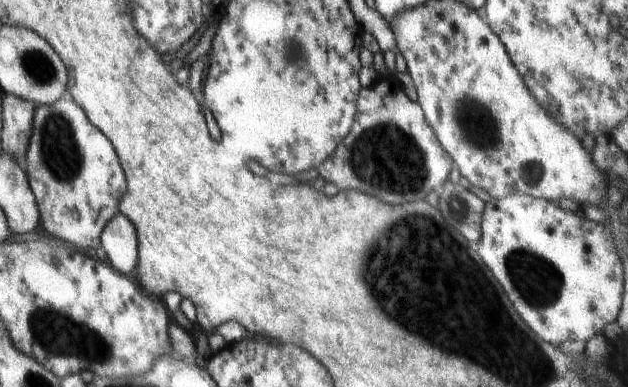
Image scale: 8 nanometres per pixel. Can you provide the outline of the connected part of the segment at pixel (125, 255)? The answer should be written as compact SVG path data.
M120 212L106 225L101 245L111 267L124 276L135 273L139 265L137 232Z

